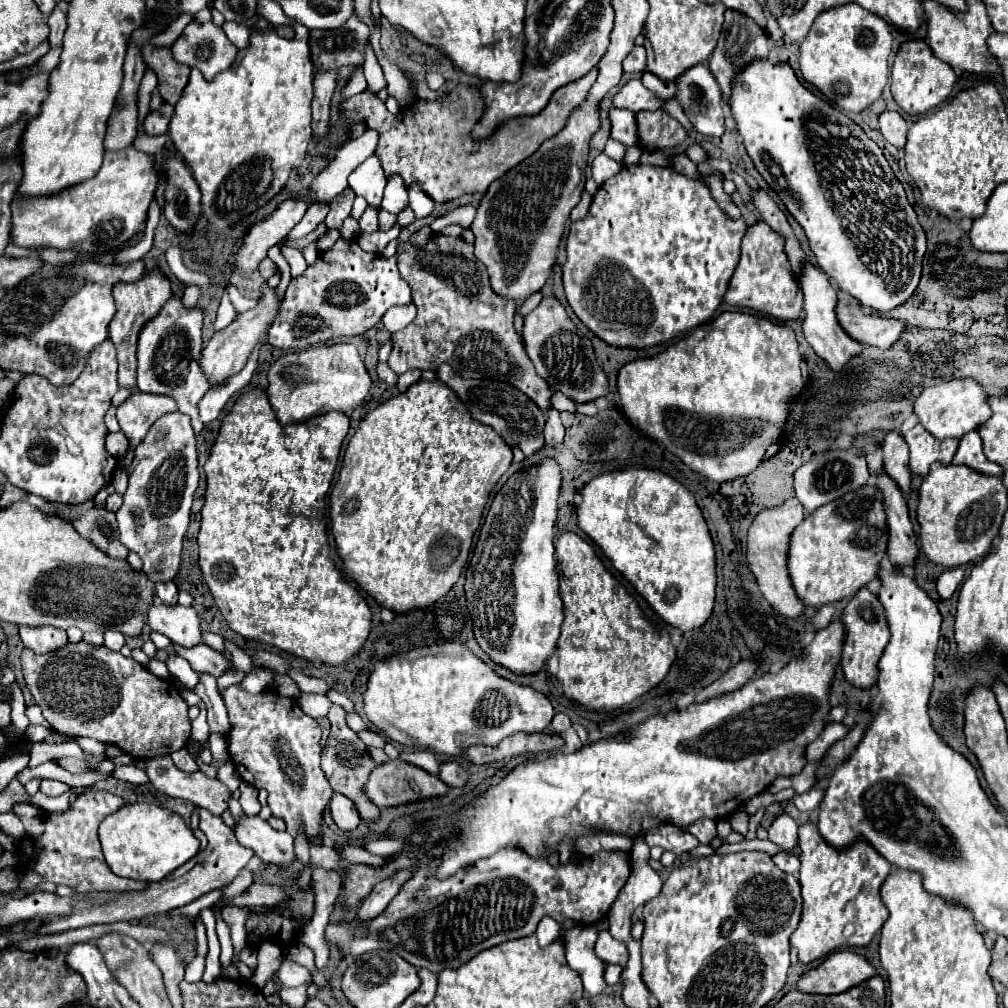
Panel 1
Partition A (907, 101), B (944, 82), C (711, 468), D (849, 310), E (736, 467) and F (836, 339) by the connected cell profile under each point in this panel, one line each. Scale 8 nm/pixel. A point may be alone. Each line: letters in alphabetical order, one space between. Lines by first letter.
A B
C E
D
F

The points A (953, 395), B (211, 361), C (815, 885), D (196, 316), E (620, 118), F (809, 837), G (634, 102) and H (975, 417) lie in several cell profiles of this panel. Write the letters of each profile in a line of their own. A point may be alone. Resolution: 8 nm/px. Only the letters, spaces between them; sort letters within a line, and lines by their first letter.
A H
B
C F
D
E
G

